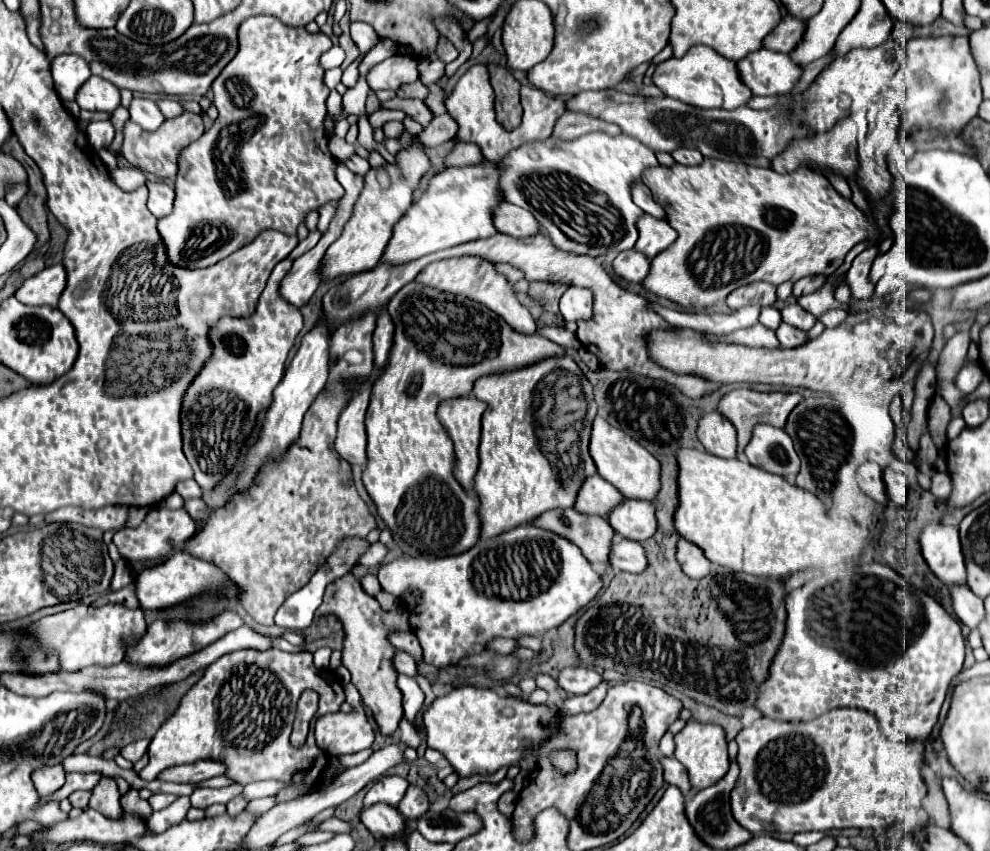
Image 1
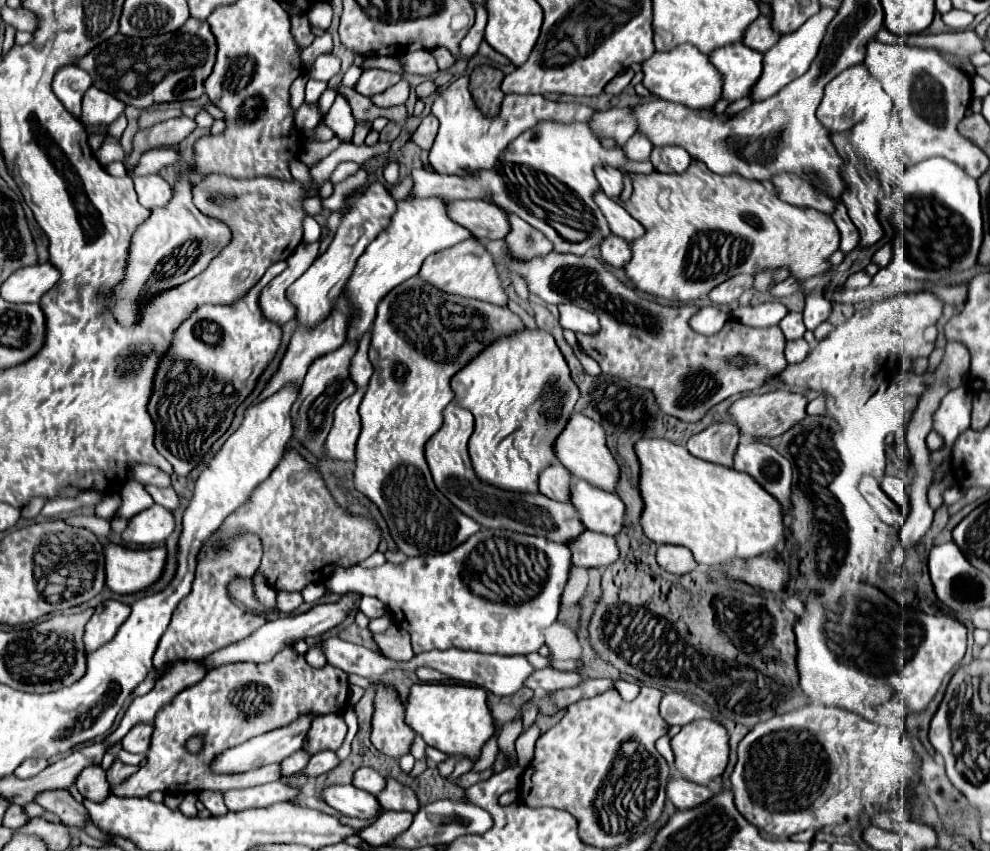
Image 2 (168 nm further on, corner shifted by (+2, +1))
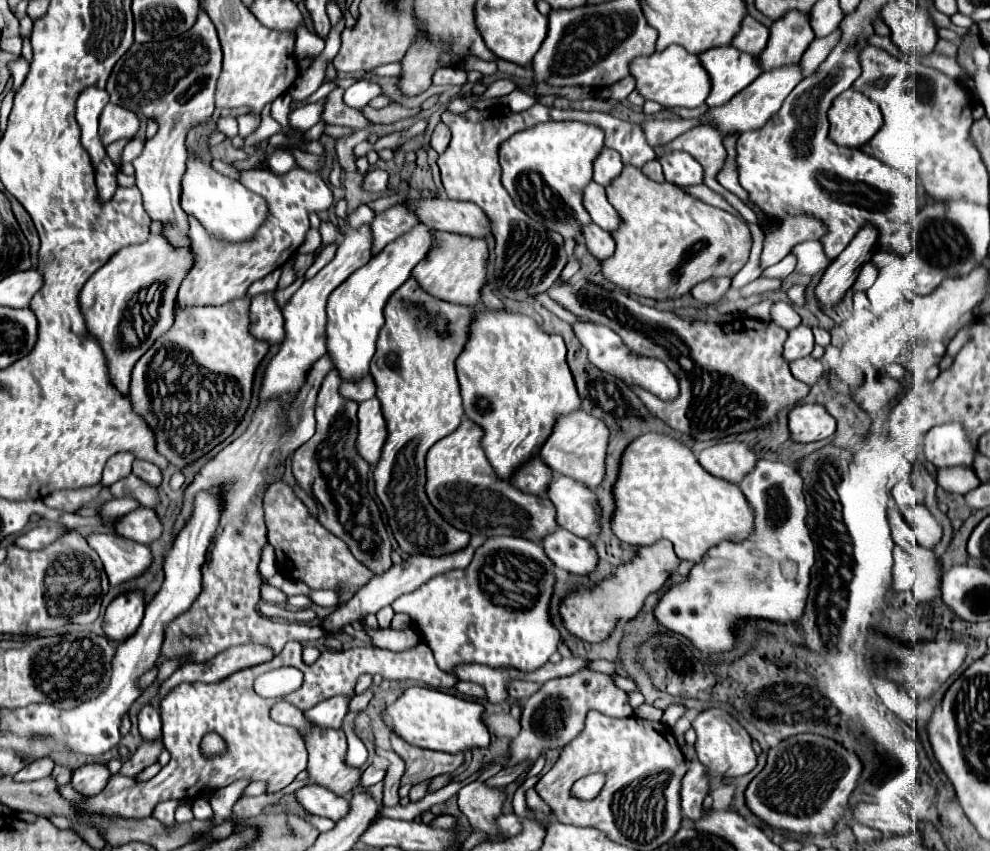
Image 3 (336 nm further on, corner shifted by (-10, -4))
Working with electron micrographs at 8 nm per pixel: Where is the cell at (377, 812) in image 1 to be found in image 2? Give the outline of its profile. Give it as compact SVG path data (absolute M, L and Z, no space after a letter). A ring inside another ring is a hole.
M334 784L326 786L320 794L320 798L332 806L334 810L342 812L350 818L372 818L378 814L380 804L374 796L368 792L362 792L350 784Z

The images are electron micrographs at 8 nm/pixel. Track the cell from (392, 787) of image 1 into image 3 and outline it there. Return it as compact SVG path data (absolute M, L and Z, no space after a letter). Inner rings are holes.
M370 765L366 771L362 771L360 785L362 785L362 787L372 787L372 785L380 783L382 779L384 779L384 771L382 771L382 769L374 769L374 767Z

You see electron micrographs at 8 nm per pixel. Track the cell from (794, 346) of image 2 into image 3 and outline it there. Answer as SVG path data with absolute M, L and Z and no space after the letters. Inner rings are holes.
M804 357L804 359L792 361L792 363L790 363L790 371L792 371L792 375L794 375L796 379L800 379L802 383L812 385L812 383L816 383L816 381L822 377L824 367L822 367L822 363L820 363L818 359L814 359L814 357Z

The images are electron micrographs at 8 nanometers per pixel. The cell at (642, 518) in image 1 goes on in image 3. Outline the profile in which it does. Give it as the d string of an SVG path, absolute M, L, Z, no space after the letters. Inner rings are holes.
M556 475L550 491L550 499L558 509L558 523L576 533L578 537L596 537L600 531L598 519L598 497L594 491L570 477Z

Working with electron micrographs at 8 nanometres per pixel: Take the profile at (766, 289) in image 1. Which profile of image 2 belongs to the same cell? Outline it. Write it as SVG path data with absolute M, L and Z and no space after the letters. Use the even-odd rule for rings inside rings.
M738 274L738 276L732 276L732 278L724 280L716 288L712 288L708 298L714 304L736 304L738 296L750 286L752 286L752 276L750 274Z

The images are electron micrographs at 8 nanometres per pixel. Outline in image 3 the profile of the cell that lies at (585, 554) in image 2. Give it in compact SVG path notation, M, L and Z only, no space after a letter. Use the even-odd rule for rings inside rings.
M558 529L556 533L548 535L542 545L556 567L576 575L588 575L600 563L600 557L592 541L582 539L566 529Z

